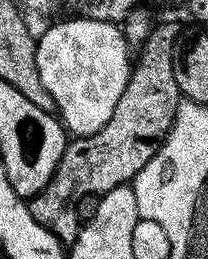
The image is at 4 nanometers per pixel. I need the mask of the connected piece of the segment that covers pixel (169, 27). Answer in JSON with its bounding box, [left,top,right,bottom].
[29,21,180,243]

